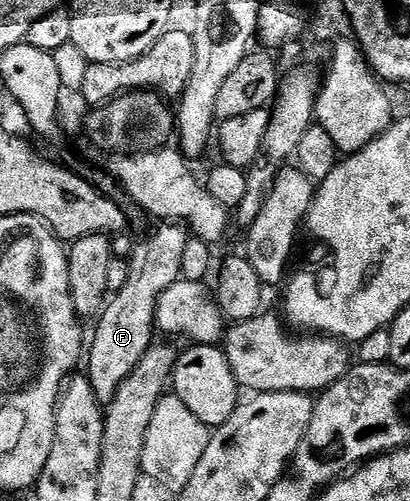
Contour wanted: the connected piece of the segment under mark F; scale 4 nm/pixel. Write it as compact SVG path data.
M160 224L157 226L160 227L137 248L136 255L131 256L125 286L118 291L113 302L111 299L105 305L95 323L95 325L97 324L96 335L93 338L91 335L90 345L86 350L86 366L88 362L86 377L94 388L97 398L101 400L111 400L116 394L117 388L134 372L134 368L142 360L144 353L152 349L154 345L152 330L154 332L157 329L156 306L159 303L160 294L182 278L182 256L190 237L189 231L180 224Z

